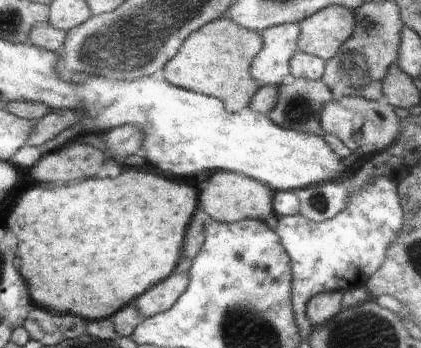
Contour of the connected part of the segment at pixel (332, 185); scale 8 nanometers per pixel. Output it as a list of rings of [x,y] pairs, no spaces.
[[[321,182],[299,188],[295,192],[299,200],[299,215],[313,222],[330,220],[347,206],[347,188],[343,182]]]

